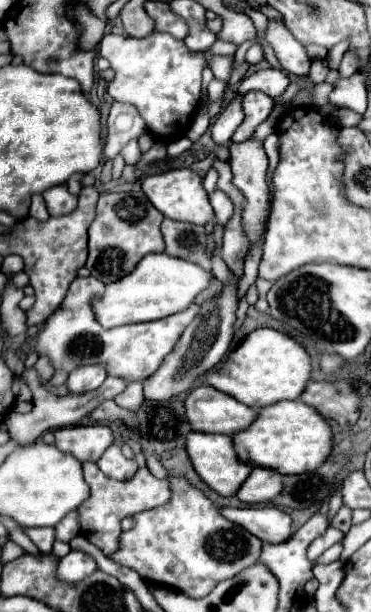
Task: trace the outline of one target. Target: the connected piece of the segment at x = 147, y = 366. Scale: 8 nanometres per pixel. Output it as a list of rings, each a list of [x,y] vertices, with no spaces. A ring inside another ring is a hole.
[[[93,276],[75,278],[63,304],[49,316],[45,328],[39,332],[37,342],[35,344],[25,342],[21,346],[23,354],[35,352],[37,356],[45,356],[49,358],[55,370],[63,370],[67,374],[81,364],[103,364],[109,376],[123,378],[127,382],[137,382],[149,378],[161,366],[163,358],[173,350],[181,332],[199,314],[199,306],[193,304],[189,306],[189,310],[183,310],[181,314],[173,314],[157,322],[129,324],[129,326],[117,326],[107,330],[97,322],[91,310],[91,300],[103,296],[103,292],[105,292],[105,284],[101,280]]]

